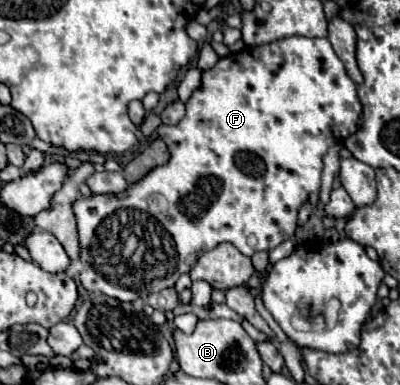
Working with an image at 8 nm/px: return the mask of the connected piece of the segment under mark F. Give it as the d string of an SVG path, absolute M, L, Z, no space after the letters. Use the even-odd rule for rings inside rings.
M301 35L285 37L285 39L277 39L277 41L273 41L273 43L259 45L259 47L245 47L245 49L241 49L239 53L229 53L227 57L221 57L221 59L215 63L215 67L203 71L203 75L201 75L201 85L199 85L199 89L195 89L195 93L193 93L191 99L185 103L185 107L187 107L187 115L185 115L177 125L161 125L161 127L157 129L159 137L167 143L169 153L171 153L171 159L169 159L165 165L151 169L143 179L139 179L139 181L127 185L127 189L121 191L121 193L115 193L115 195L99 195L99 193L91 193L91 197L79 197L79 199L73 203L73 213L75 213L75 219L77 219L77 231L79 231L81 263L83 263L83 269L81 269L81 285L83 285L87 291L101 291L103 295L115 297L115 299L119 299L119 301L135 301L135 299L147 297L147 295L151 295L151 293L159 293L161 289L169 289L169 287L173 287L175 281L177 281L183 273L189 273L189 271L191 271L191 267L197 263L197 259L199 259L201 253L211 251L213 247L217 247L217 245L223 243L223 241L233 243L241 253L243 253L243 249L247 249L249 253L255 253L255 251L271 251L273 247L277 247L279 243L283 243L285 239L289 239L289 237L295 233L295 227L297 227L297 209L299 209L301 203L309 197L309 193L321 189L323 157L325 157L325 153L327 153L327 149L333 147L333 145L337 145L337 143L341 143L347 135L353 135L353 133L359 129L359 127L357 127L357 121L359 121L359 115L361 115L361 101L359 101L359 97L357 97L357 85L355 85L355 83L351 81L351 77L345 73L345 67L343 67L343 63L341 63L341 59L335 55L335 51L333 51L329 39L309 39L309 37L301 37Z

